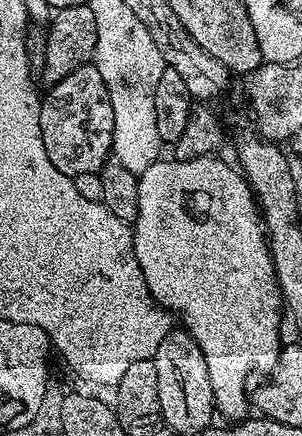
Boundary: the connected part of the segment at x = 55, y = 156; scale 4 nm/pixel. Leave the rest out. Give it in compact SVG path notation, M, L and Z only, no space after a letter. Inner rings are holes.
M94 62L83 63L46 90L47 96L44 99L42 96L38 106L41 141L49 161L61 173L72 177L97 173L113 151L113 105L101 73Z

